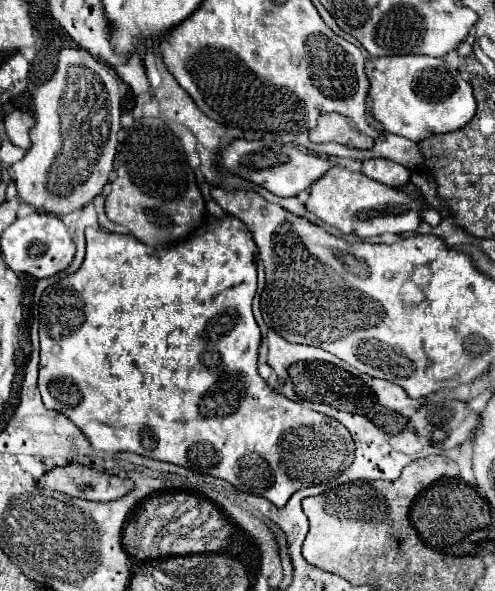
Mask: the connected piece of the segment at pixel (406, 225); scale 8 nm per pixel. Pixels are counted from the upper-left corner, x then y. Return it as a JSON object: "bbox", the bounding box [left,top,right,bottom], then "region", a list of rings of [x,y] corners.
{"bbox":[304,166,422,238],"region":[[[332,166],[320,180],[314,182],[314,186],[310,188],[310,198],[304,206],[308,212],[316,214],[320,220],[344,234],[372,238],[380,236],[382,232],[414,232],[420,224],[422,202],[416,202],[402,190],[380,184],[362,172],[352,172],[344,166]]]}

